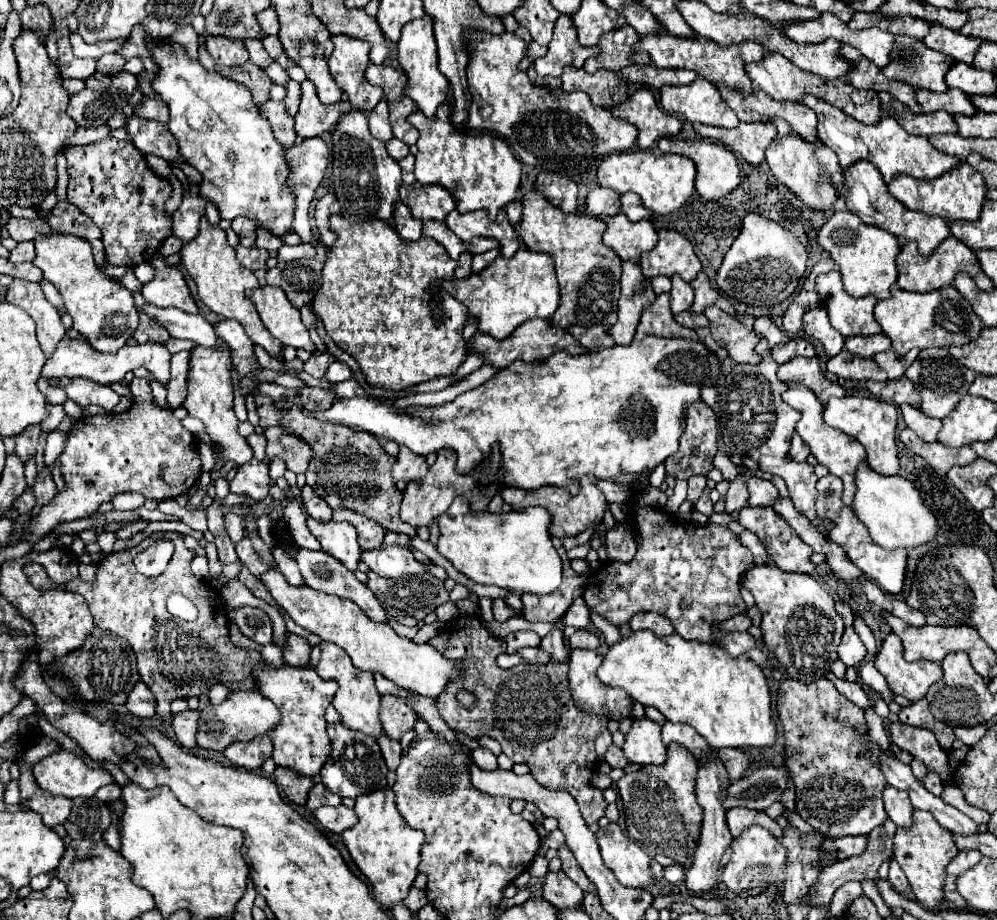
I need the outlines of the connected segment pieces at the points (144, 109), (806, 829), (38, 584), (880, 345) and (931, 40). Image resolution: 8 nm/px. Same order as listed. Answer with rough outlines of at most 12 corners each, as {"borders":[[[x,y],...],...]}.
{"borders":[[[143,98],[133,114],[165,126],[169,112],[159,98]],[[797,812],[783,816],[805,834],[814,830]],[[37,564],[25,566],[35,588],[53,588],[45,570]],[[885,334],[849,336],[845,348],[871,358],[891,348]],[[931,24],[925,44],[973,64],[981,40]]]}

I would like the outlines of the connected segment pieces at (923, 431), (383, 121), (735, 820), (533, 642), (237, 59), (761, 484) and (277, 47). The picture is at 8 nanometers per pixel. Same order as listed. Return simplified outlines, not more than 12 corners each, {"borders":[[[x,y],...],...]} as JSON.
{"borders":[[[905,404],[905,424],[925,442],[935,442],[941,420]],[[387,100],[369,112],[369,130],[377,140],[393,138]],[[731,808],[727,826],[739,836],[747,826],[759,824],[781,838],[781,826],[763,810]],[[513,632],[507,640],[509,654],[539,646],[535,632]],[[205,36],[205,48],[217,66],[249,60],[237,38]],[[739,470],[749,492],[749,506],[771,506],[779,496],[769,480]],[[265,36],[263,46],[283,68],[293,62],[285,56],[277,36]]]}

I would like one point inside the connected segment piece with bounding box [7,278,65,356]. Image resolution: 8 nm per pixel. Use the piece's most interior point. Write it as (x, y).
(28, 295)

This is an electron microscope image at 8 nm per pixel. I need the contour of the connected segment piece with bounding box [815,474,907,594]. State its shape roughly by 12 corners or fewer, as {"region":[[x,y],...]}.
{"region":[[819,478],[821,530],[881,590],[899,594],[903,548],[885,550],[841,500],[841,480]]}

